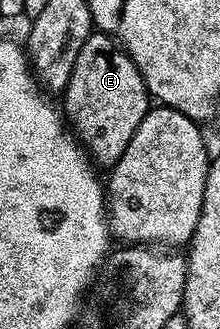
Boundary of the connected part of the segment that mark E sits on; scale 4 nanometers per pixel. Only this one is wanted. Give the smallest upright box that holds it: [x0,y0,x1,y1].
[61,30,149,165]

